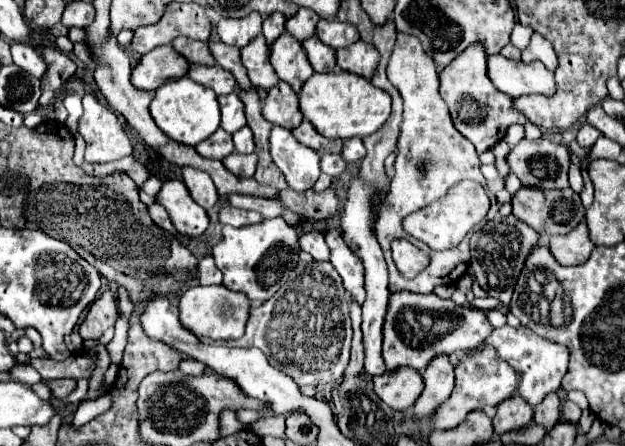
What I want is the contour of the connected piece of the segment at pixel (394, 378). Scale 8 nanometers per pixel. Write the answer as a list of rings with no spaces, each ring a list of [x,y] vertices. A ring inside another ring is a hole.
[[[408,367],[386,371],[374,377],[376,395],[396,411],[410,409],[424,389],[424,379],[420,373]]]

